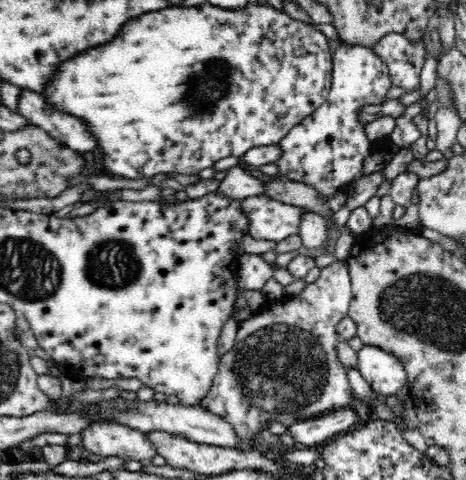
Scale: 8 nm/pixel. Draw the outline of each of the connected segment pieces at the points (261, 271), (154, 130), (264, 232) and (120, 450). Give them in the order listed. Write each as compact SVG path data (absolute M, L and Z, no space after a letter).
M243 253L238 258L236 278L240 288L260 291L266 282L272 278L272 275L272 267L264 262L260 255Z
M208 2L199 7L170 6L152 10L150 14L144 13L134 18L134 22L126 22L126 26L122 26L122 32L114 38L114 42L88 48L82 54L76 54L74 58L62 62L62 66L58 66L52 80L42 90L42 96L58 112L72 114L76 118L82 118L88 124L88 128L98 140L96 147L102 154L102 163L108 172L130 180L150 178L160 173L192 175L204 168L212 167L215 162L223 158L243 156L251 148L278 145L290 129L309 117L328 99L331 89L332 60L326 35L315 30L310 24L292 19L288 13L279 12L264 2L257 5L249 3L240 10L226 10Z
M266 194L248 197L241 201L241 205L248 217L252 238L277 243L299 234L305 213L302 208L284 204Z
M96 421L80 432L80 446L94 455L147 463L157 455L140 430L116 422Z

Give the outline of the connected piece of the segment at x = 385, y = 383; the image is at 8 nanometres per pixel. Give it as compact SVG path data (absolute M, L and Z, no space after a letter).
M364 345L357 353L357 361L357 370L377 394L397 395L408 384L406 370L394 354Z

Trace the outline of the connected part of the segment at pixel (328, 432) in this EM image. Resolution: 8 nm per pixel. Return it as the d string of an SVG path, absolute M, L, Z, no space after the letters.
M342 407L304 422L290 424L284 433L292 437L298 448L309 448L352 428L358 415L350 407Z

